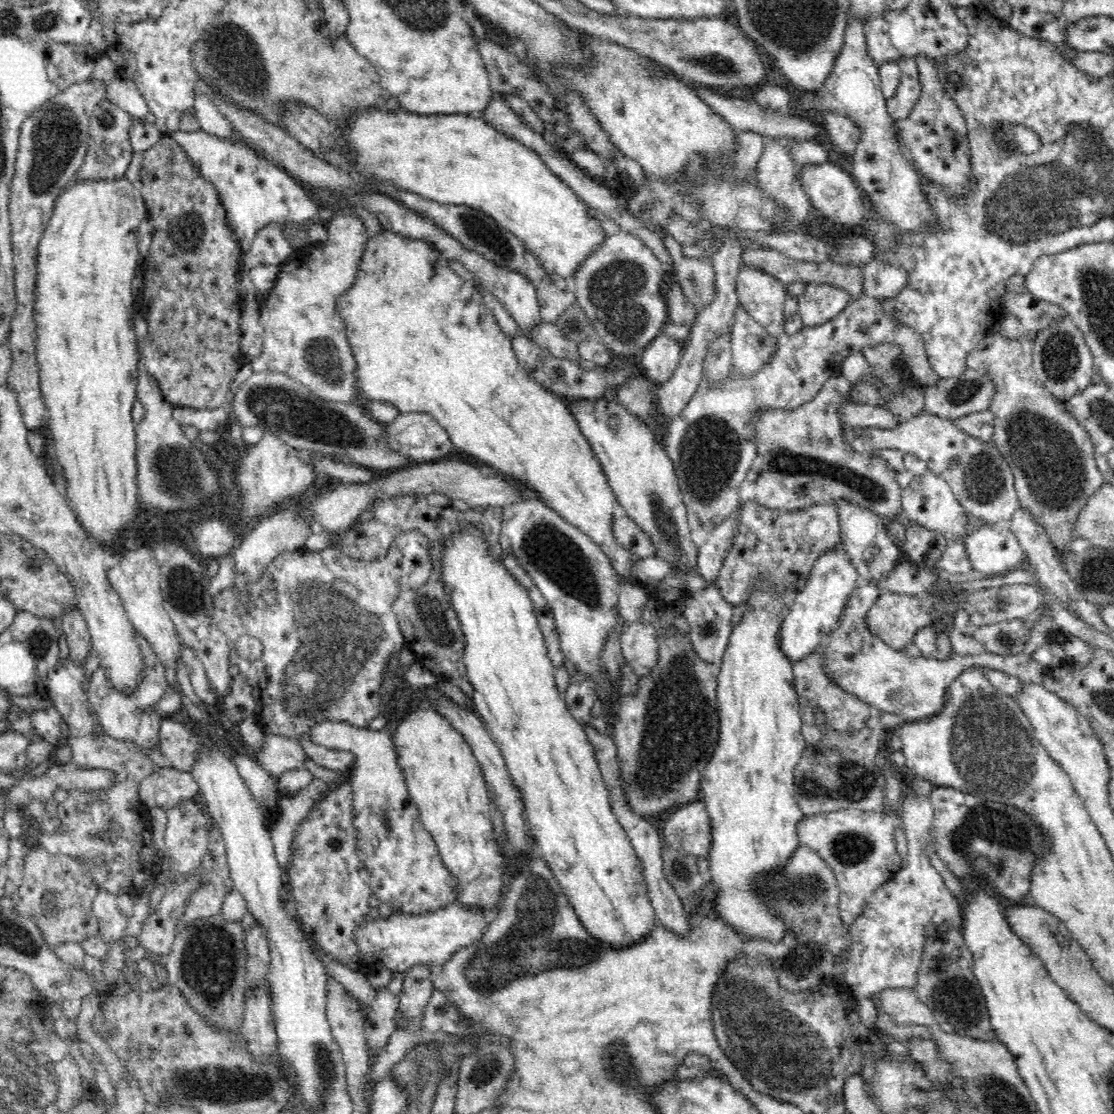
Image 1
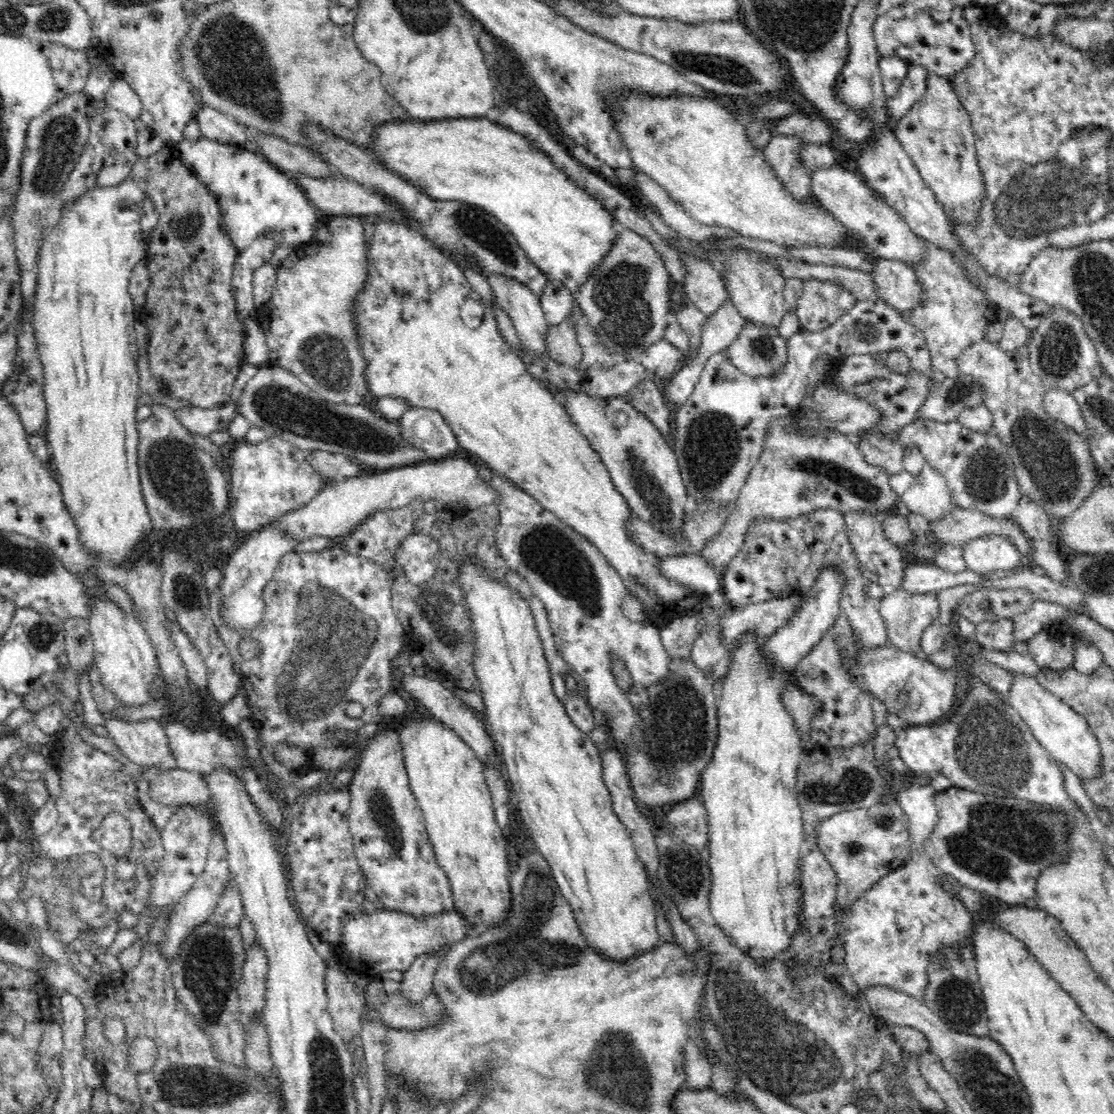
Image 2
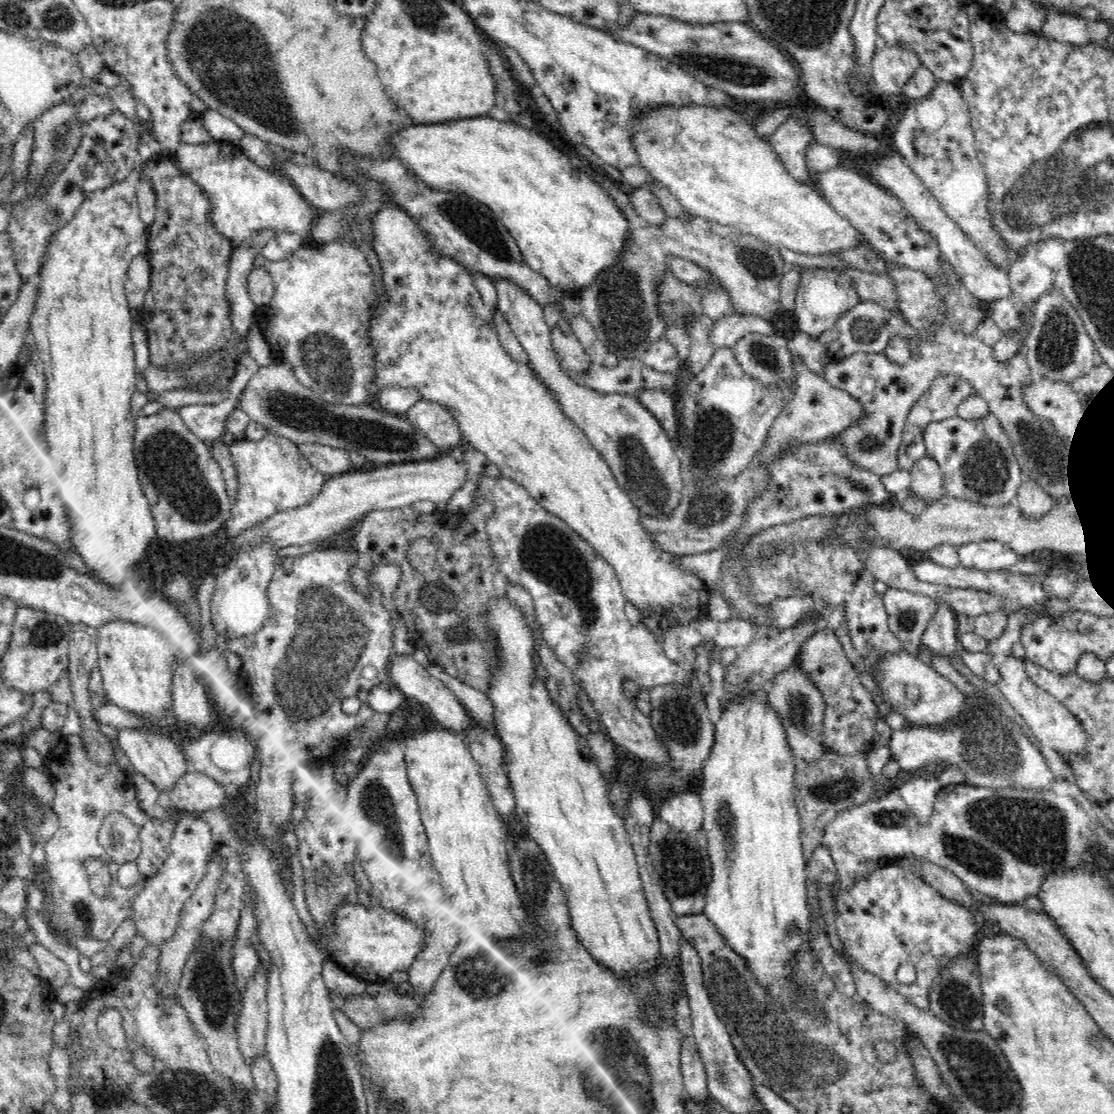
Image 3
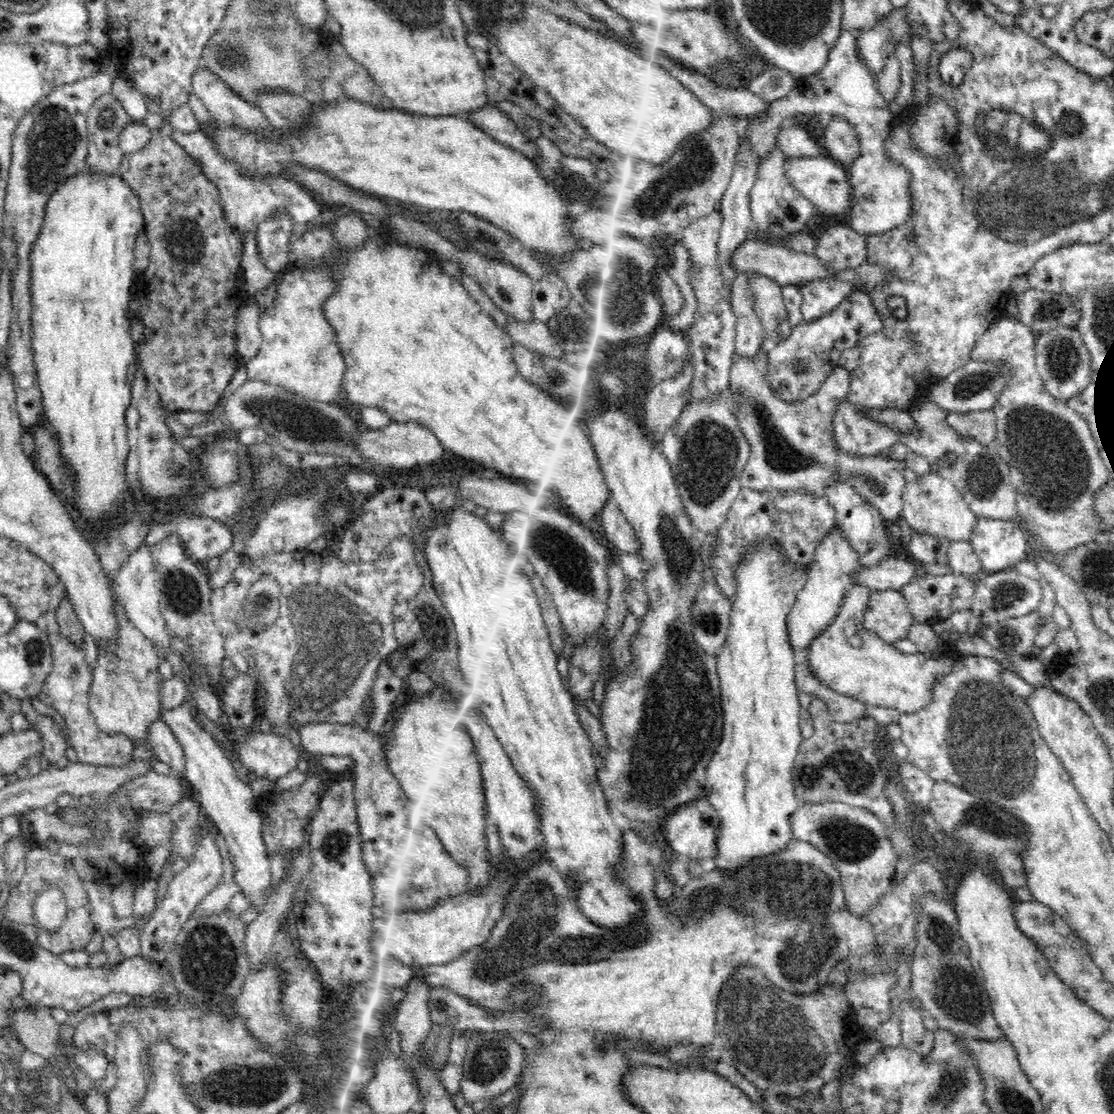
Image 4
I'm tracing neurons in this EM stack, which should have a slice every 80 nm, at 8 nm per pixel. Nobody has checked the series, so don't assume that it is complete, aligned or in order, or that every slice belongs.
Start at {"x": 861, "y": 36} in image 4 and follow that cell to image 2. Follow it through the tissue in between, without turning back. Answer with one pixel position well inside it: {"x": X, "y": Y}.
{"x": 932, "y": 32}

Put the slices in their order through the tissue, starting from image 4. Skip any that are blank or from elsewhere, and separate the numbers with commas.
4, 1, 2, 3

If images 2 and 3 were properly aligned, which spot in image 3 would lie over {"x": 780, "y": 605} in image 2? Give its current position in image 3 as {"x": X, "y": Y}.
{"x": 777, "y": 602}

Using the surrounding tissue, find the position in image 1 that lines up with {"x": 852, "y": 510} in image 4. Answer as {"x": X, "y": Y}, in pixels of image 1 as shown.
{"x": 851, "y": 514}

